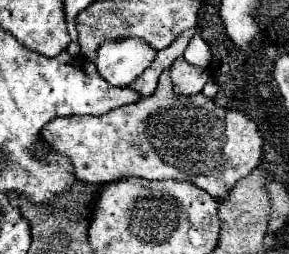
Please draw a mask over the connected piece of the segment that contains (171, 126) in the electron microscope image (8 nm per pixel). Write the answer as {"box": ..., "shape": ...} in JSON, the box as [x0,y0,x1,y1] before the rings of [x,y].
{"box":[42,73,264,201],"shape":[[[162,73],[160,75],[160,83],[158,83],[158,89],[146,97],[146,99],[140,99],[138,103],[134,105],[124,105],[124,107],[118,107],[106,115],[98,115],[98,117],[92,117],[92,115],[86,115],[86,117],[58,117],[58,119],[52,119],[44,129],[42,129],[42,139],[48,147],[60,151],[62,155],[70,157],[72,163],[74,163],[74,173],[80,181],[86,181],[86,183],[112,183],[112,181],[118,181],[118,179],[124,179],[124,177],[144,177],[144,179],[178,179],[178,181],[190,181],[194,185],[198,185],[200,189],[208,191],[212,195],[212,199],[216,201],[226,201],[232,187],[236,185],[236,181],[240,181],[242,177],[246,177],[254,167],[258,167],[260,159],[262,159],[262,143],[264,139],[260,137],[260,131],[258,131],[258,125],[248,119],[242,111],[234,111],[234,109],[224,109],[224,107],[218,107],[214,105],[206,95],[198,93],[198,95],[192,95],[192,97],[180,97],[172,91],[172,85],[168,83],[168,73]]]}

